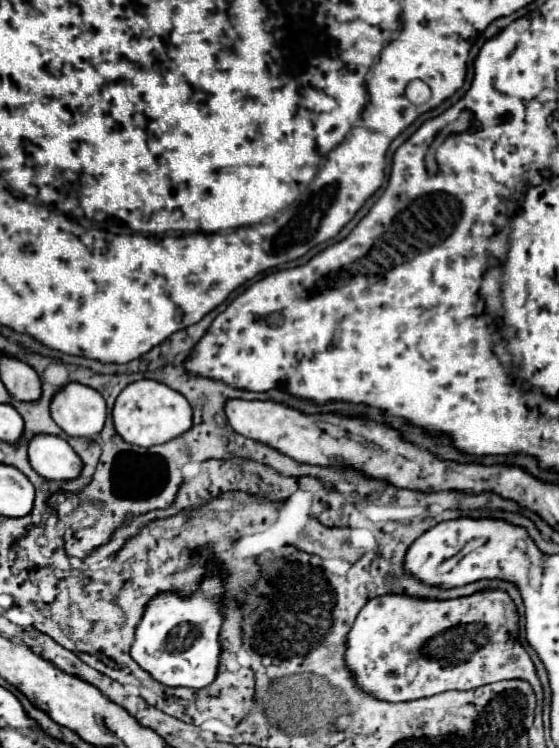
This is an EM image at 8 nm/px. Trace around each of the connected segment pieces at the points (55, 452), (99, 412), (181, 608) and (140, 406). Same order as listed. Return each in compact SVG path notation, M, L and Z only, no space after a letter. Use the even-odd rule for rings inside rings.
M39 434L29 442L29 462L39 476L57 482L79 478L83 468L67 440L51 434Z
M71 382L55 394L51 416L67 436L97 440L105 426L107 404L97 390Z
M209 576L201 582L199 590L189 598L179 598L173 592L157 594L145 608L143 620L135 632L131 658L165 686L205 688L215 680L221 656L219 628L223 614L217 602L223 598L221 576Z
M137 380L129 384L117 398L115 408L113 408L113 422L119 432L119 436L133 444L133 446L157 446L165 444L173 438L179 438L185 434L185 430L191 430L191 410L189 402L171 390L169 386L157 382L157 380ZM139 388L139 390L137 390ZM139 392L139 396L135 396Z

